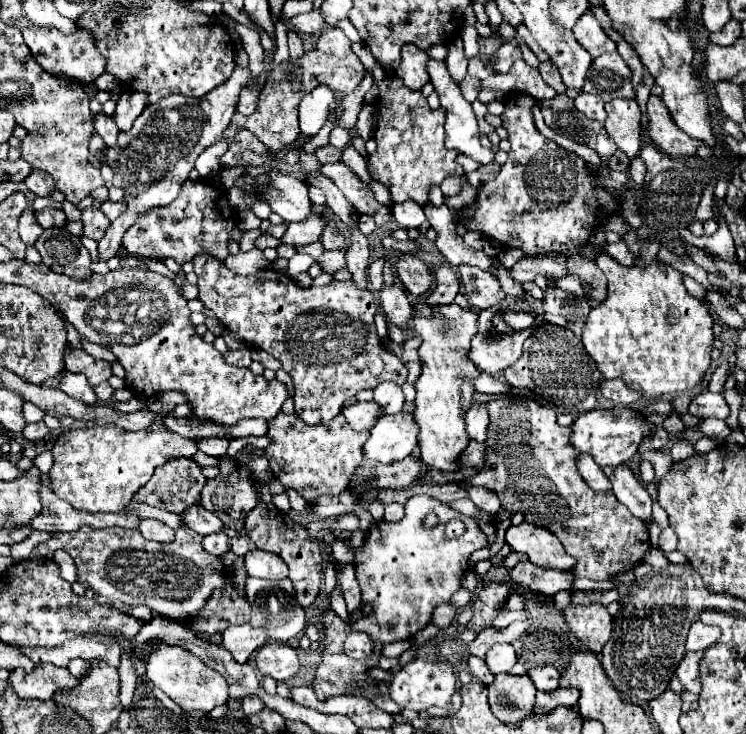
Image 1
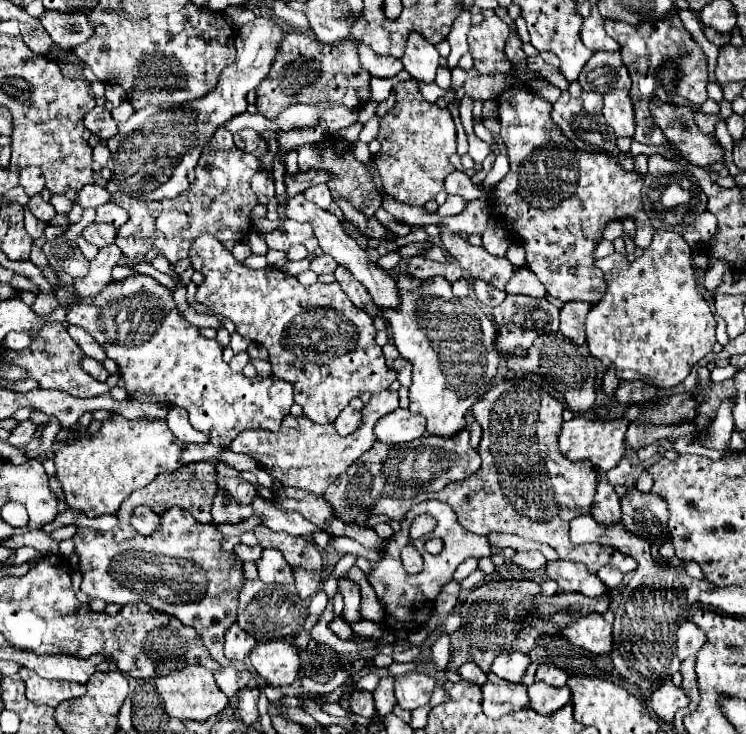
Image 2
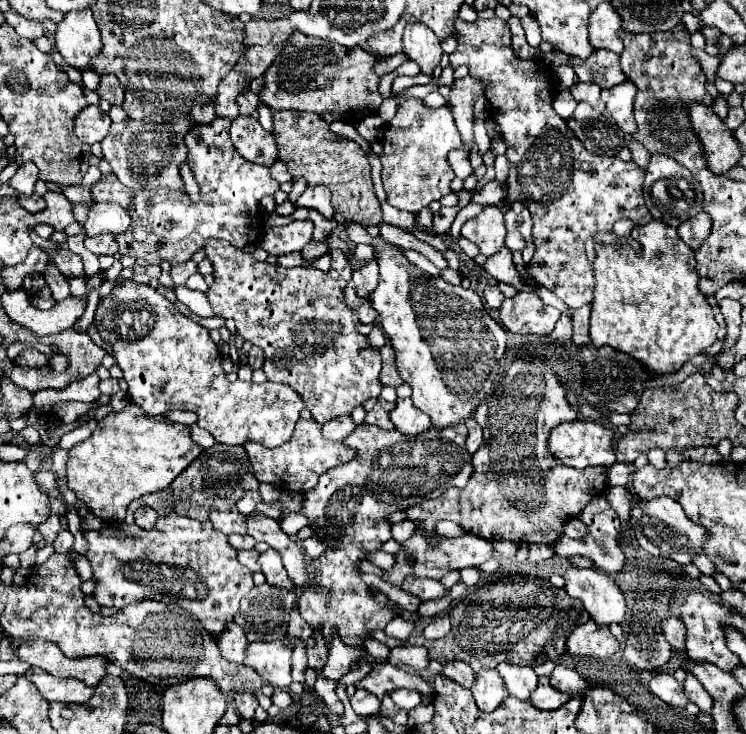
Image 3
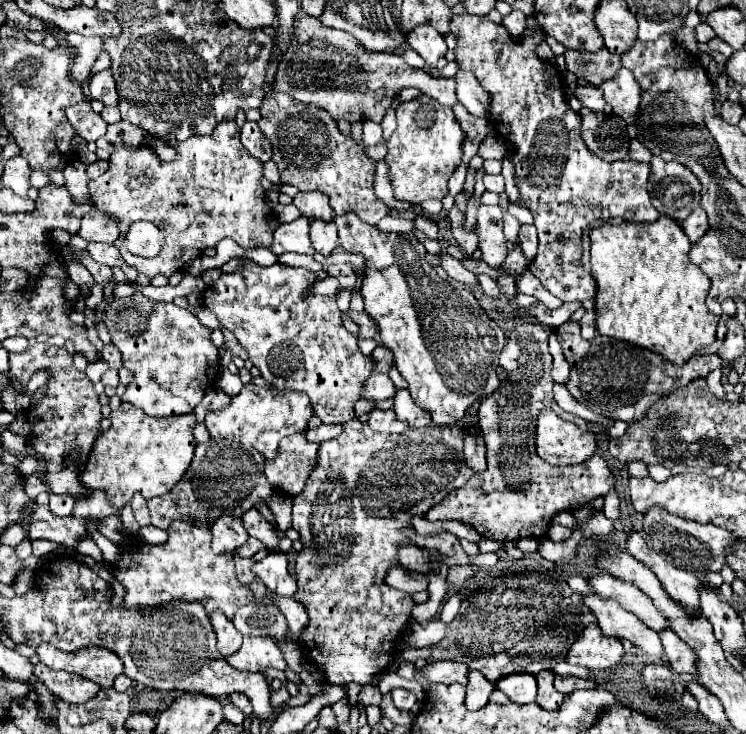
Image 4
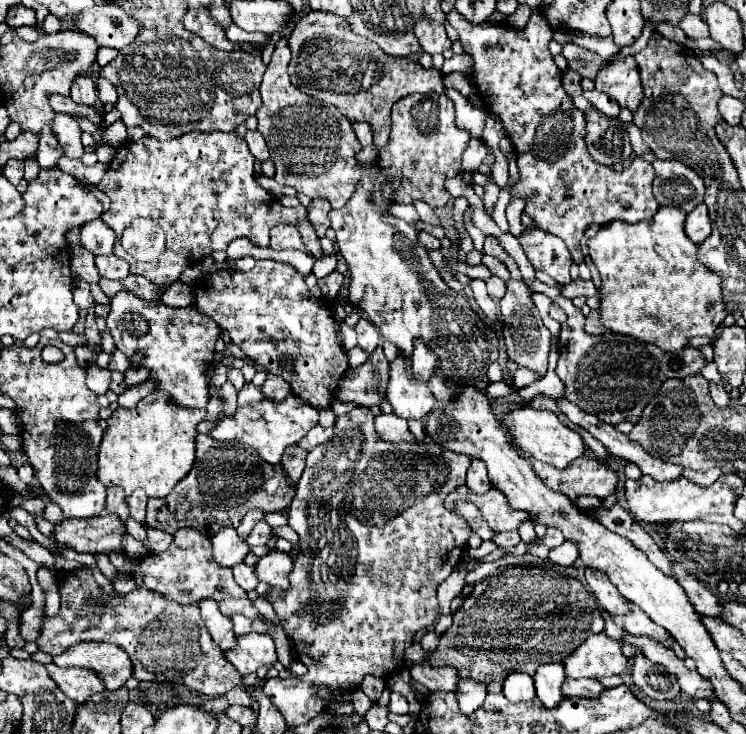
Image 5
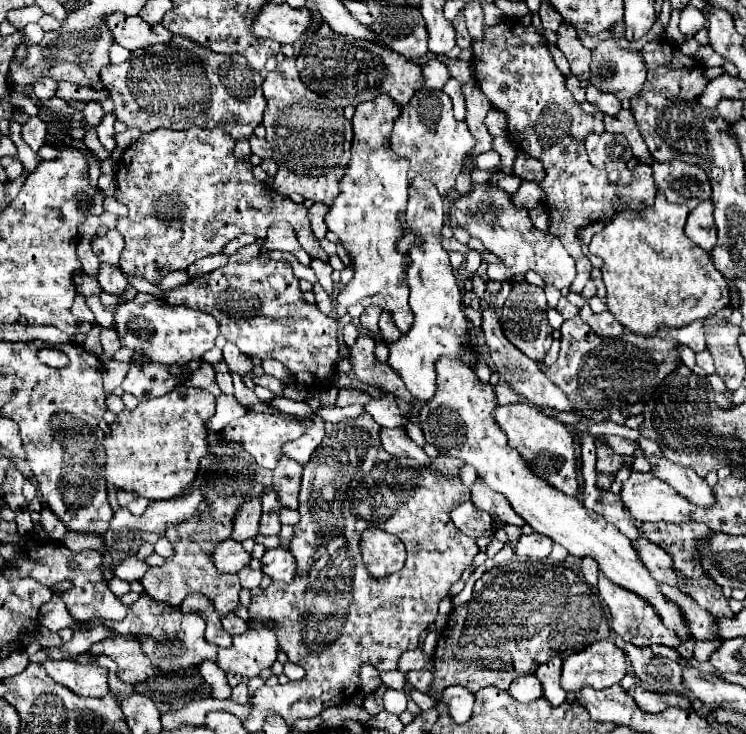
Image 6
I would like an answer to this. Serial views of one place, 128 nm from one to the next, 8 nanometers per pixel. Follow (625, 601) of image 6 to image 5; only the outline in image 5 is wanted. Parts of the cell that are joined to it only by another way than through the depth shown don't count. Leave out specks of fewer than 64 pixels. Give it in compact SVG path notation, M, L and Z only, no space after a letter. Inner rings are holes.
M630 604L632 606L632 614L628 614L628 616L614 616L614 622L620 626L620 628L624 628L624 630L628 630L630 634L634 634L634 636L638 636L638 634L648 634L650 638L654 638L654 640L658 640L660 644L664 644L664 646L668 646L668 648L674 648L674 652L676 652L676 656L678 658L686 658L684 656L684 650L676 644L676 640L672 640L672 636L668 636L668 632L664 630L664 628L660 628L658 624L654 624L640 608L636 608L634 604Z

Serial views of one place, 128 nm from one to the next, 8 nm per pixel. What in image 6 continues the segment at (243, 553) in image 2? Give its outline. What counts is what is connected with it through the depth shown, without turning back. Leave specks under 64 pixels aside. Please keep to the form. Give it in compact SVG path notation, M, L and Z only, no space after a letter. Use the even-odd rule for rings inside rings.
M242 568L238 572L238 578L240 578L240 584L242 588L248 588L248 590L254 590L260 586L260 580L262 580L262 572L258 570L252 570L252 568Z

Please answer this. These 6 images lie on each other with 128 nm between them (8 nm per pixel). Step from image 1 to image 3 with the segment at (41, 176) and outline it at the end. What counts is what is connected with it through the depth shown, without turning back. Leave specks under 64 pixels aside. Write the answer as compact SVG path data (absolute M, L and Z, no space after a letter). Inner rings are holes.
M24 164L18 168L18 172L12 176L10 186L18 192L18 194L34 194L34 186L38 180L38 172L34 164Z

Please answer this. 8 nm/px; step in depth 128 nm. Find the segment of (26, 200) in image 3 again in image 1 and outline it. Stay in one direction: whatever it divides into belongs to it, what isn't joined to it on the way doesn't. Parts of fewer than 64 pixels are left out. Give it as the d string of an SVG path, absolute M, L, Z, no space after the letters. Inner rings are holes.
M42 208L36 212L36 220L42 228L60 228L60 226L66 226L68 218L64 214L64 210L58 210L58 208Z

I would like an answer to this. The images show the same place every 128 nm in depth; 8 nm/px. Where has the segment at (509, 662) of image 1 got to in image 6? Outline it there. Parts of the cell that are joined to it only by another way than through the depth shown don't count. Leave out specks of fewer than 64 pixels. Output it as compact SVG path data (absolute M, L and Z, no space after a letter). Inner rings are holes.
M534 674L520 676L520 678L512 680L512 684L508 688L508 694L518 702L532 702L532 700L542 696L542 686L540 686L540 682Z

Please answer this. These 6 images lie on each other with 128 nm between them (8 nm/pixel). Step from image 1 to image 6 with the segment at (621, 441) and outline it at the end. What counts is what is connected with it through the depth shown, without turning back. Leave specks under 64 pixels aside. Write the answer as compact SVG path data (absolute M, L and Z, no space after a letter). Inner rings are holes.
M512 404L512 406L498 406L494 410L494 420L500 424L500 428L508 436L508 444L516 448L524 460L530 464L532 472L536 472L540 478L544 478L548 484L558 488L560 492L568 496L580 494L578 474L576 474L576 448L574 448L574 434L572 430L546 416L538 408L526 406L526 404Z

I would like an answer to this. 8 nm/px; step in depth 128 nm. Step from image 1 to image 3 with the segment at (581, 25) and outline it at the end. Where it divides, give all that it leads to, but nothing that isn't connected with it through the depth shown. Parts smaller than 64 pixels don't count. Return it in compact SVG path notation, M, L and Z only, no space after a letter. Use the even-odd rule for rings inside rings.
M600 4L588 22L588 40L592 48L608 48L616 54L622 54L622 40L618 32L622 30L622 18L616 14L616 8L608 4Z

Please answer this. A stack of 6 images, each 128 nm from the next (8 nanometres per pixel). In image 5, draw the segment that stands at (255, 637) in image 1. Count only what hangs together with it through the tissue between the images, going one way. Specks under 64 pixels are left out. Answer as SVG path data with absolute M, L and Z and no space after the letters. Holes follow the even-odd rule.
M202 600L200 612L202 612L202 620L206 622L214 642L218 644L218 648L220 650L234 648L236 646L236 634L232 628L232 620L216 608L216 602L214 600Z

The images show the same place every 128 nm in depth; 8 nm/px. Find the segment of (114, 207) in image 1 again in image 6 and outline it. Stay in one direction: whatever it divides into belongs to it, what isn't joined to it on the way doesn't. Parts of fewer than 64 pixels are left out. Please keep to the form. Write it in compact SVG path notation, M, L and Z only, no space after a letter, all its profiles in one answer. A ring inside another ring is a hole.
M108 230L106 234L92 238L92 248L94 248L94 254L100 258L100 262L118 266L118 260L124 248L124 240L118 230Z

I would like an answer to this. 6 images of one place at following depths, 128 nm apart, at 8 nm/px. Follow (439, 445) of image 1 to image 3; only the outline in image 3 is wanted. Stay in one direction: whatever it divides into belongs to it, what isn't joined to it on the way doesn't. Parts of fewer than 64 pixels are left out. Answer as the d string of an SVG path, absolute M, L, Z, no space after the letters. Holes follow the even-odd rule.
M350 224L348 238L354 244L370 244L376 250L376 260L380 266L380 282L378 288L368 296L374 308L380 314L382 330L386 332L390 344L396 350L396 366L402 374L404 382L412 388L412 404L426 412L432 418L434 428L448 428L466 420L472 414L472 408L478 408L482 400L488 398L492 386L498 380L500 358L506 350L506 332L504 328L490 318L480 296L474 290L466 290L462 286L452 286L444 282L440 276L428 276L414 264L410 264L400 248L384 242L380 236L372 238L364 226Z

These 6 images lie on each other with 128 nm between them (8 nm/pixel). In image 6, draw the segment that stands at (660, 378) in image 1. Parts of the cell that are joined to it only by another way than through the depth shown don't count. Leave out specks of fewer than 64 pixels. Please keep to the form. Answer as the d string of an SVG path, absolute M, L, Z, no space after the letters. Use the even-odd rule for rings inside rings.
M658 192L656 204L654 204L652 208L642 210L642 212L622 212L622 214L618 214L618 216L616 216L610 224L606 224L606 226L602 228L602 232L598 232L598 234L592 238L592 242L588 244L590 252L596 254L596 256L600 256L602 262L604 262L600 270L602 270L602 278L604 278L604 284L606 284L606 306L608 306L608 310L612 312L612 316L616 318L616 322L620 322L626 330L630 330L630 332L634 332L634 334L640 334L640 336L656 336L662 326L664 326L664 328L682 328L682 326L688 326L688 324L692 324L692 322L696 322L696 320L706 320L706 318L714 316L714 314L718 314L720 310L724 310L724 308L730 306L726 280L724 280L724 276L714 268L710 254L708 254L706 250L702 250L698 244L692 244L692 240L688 240L688 236L684 234L684 224L686 224L688 212L690 212L690 210L684 208L684 206L680 206L680 204L670 204L670 202L666 202L666 200L664 200L664 194Z

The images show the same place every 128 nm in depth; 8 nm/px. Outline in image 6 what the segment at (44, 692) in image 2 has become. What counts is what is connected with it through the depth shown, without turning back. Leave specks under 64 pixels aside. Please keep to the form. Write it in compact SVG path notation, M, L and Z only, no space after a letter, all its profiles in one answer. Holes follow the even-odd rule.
M46 660L44 668L70 692L78 696L104 698L108 694L108 670L94 664L78 664L68 660Z

